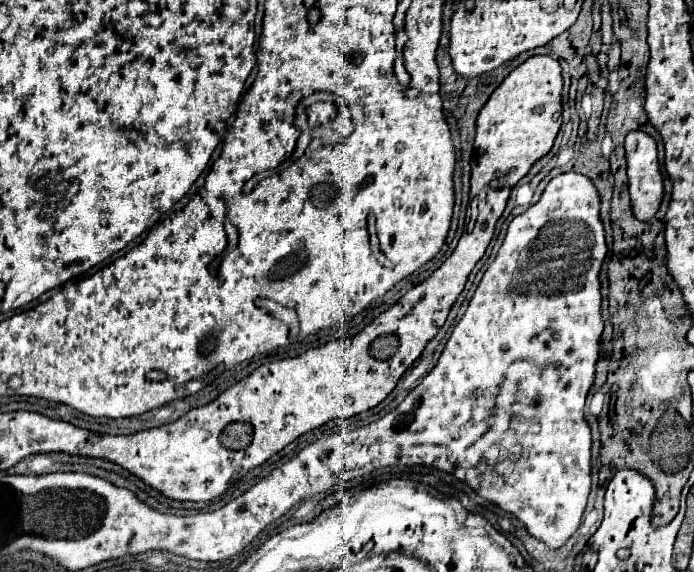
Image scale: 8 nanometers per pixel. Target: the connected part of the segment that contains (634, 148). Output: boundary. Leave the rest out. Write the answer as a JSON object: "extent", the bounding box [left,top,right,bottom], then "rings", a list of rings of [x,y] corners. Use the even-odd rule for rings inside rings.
{"extent":[624,131,662,221],"rings":[[[630,131],[624,147],[632,213],[638,221],[648,221],[656,215],[662,201],[662,175],[658,169],[656,141],[642,131]]]}

